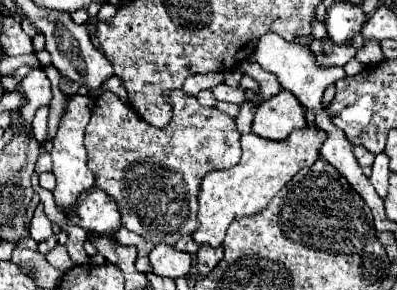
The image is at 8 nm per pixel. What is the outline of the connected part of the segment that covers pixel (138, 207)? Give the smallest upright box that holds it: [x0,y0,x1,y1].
[86,89,240,245]

